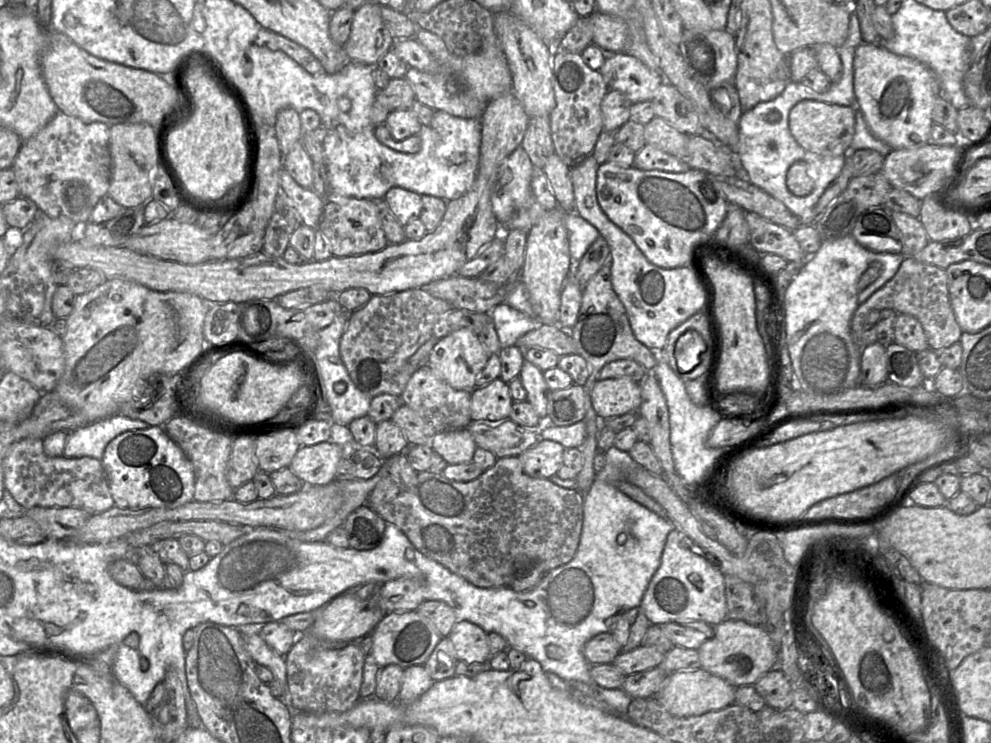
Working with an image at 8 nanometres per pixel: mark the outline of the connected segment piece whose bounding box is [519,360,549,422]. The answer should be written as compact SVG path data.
M525 360L519 374L521 383L527 393L526 400L533 406L540 419L547 417L549 387L545 382L543 371L528 360Z

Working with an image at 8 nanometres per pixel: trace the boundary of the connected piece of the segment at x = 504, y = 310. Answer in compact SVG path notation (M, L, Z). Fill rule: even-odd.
M507 303L495 306L490 315L501 347L516 345L521 336L541 324L537 318L530 318Z

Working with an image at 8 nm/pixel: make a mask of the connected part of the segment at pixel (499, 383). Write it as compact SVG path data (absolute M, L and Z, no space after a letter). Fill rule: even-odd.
M496 378L471 392L470 415L472 421L501 421L509 418L514 400L509 383Z

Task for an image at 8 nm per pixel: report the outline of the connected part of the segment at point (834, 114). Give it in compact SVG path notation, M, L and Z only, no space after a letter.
M801 100L789 113L789 129L797 143L810 152L824 156L846 155L855 130L855 113L851 106L817 100Z

